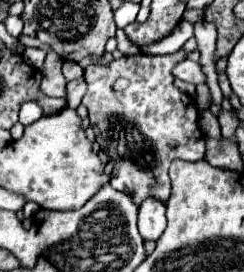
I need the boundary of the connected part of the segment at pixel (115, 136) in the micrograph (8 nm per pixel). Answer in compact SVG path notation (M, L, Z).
M184 50L164 56L142 52L114 58L110 64L88 64L84 68L88 90L80 104L88 110L96 142L114 164L112 176L128 188L136 204L146 196L156 196L164 202L170 196L170 162L176 158L188 162L202 160L206 152L196 104L174 86L172 70L182 60L186 60Z

